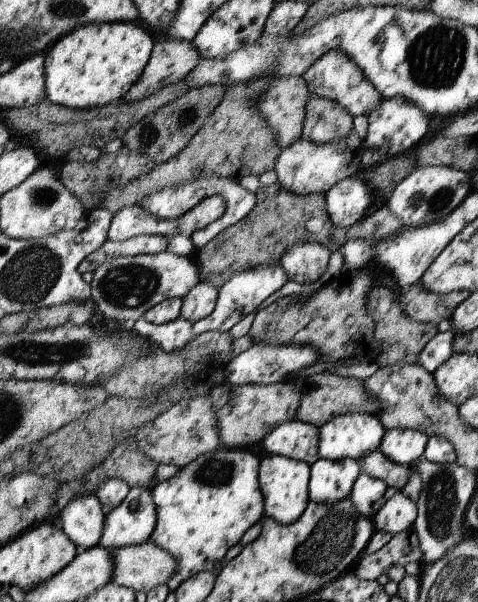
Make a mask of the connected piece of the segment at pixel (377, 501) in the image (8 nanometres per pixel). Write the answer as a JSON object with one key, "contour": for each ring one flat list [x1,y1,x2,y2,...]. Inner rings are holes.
{"contour":[[360,472,349,497,354,505,355,513,360,513,362,517,372,520,386,503,384,495,388,487,382,479,376,479,376,477,370,477,366,472]]}

